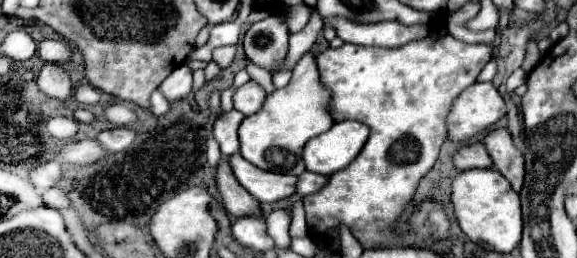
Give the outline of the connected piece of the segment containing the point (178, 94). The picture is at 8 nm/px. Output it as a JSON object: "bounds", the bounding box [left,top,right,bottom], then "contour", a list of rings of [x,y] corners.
{"bounds":[160,65,192,103],"contour":[[[180,65],[176,67],[168,77],[166,81],[160,85],[162,93],[166,95],[166,99],[170,103],[178,101],[178,99],[184,99],[190,89],[192,89],[192,69],[188,65]]]}

